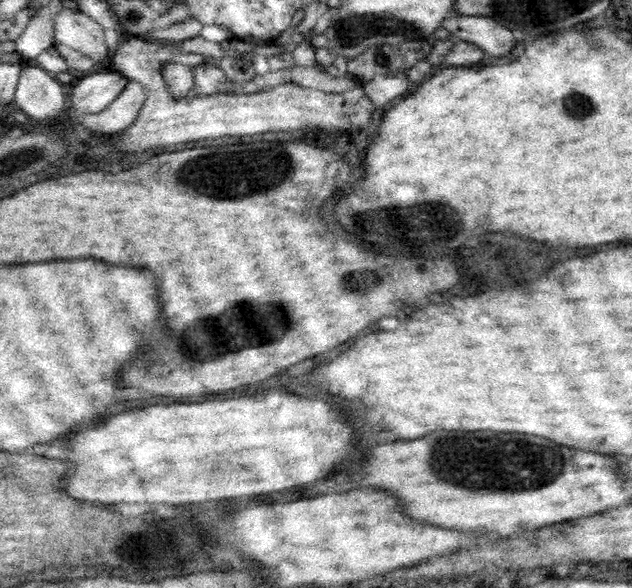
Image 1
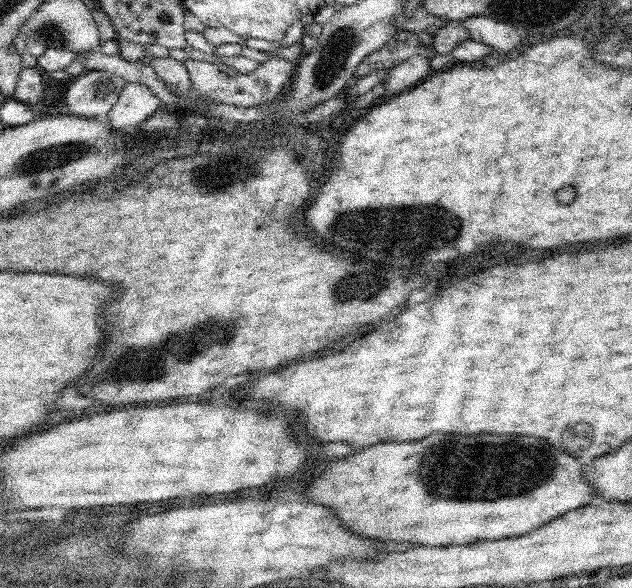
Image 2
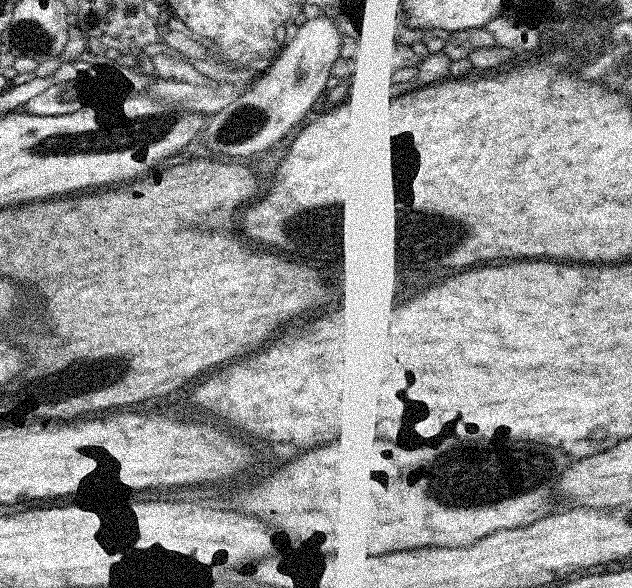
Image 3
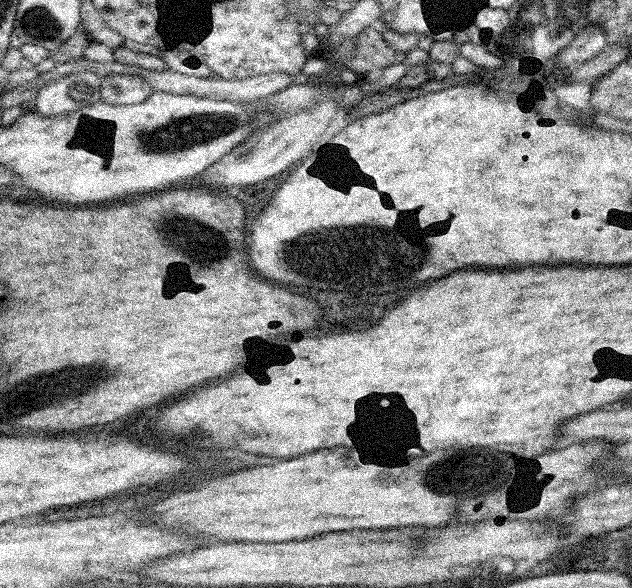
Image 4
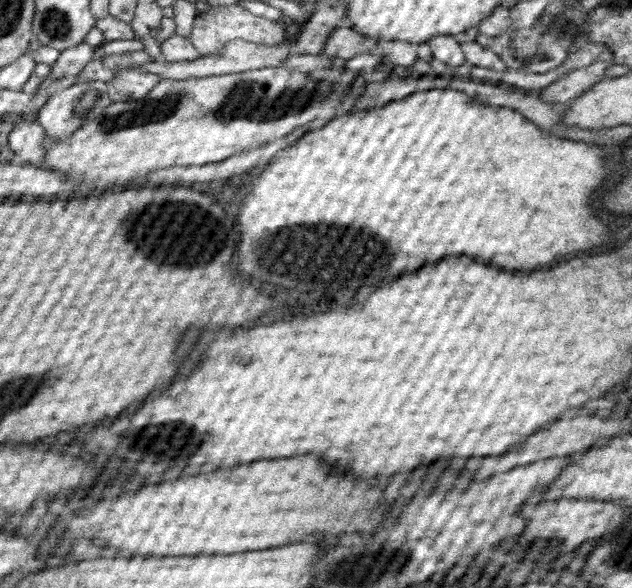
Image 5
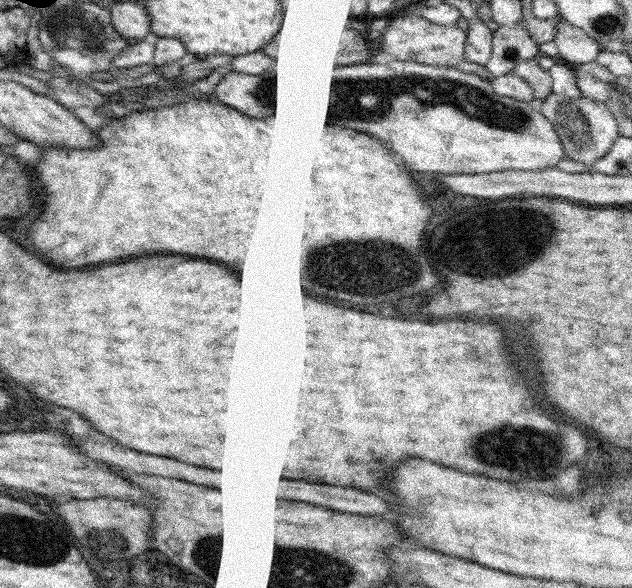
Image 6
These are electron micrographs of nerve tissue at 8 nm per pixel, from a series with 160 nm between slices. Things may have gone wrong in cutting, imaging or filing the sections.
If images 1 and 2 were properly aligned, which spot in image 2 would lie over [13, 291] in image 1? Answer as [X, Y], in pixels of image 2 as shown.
[13, 299]

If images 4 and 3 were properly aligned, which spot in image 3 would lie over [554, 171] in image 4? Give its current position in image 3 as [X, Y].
[556, 173]

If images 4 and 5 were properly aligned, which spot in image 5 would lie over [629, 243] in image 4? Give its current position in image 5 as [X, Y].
[611, 237]

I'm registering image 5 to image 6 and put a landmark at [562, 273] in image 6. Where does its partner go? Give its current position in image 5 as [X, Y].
[89, 274]

